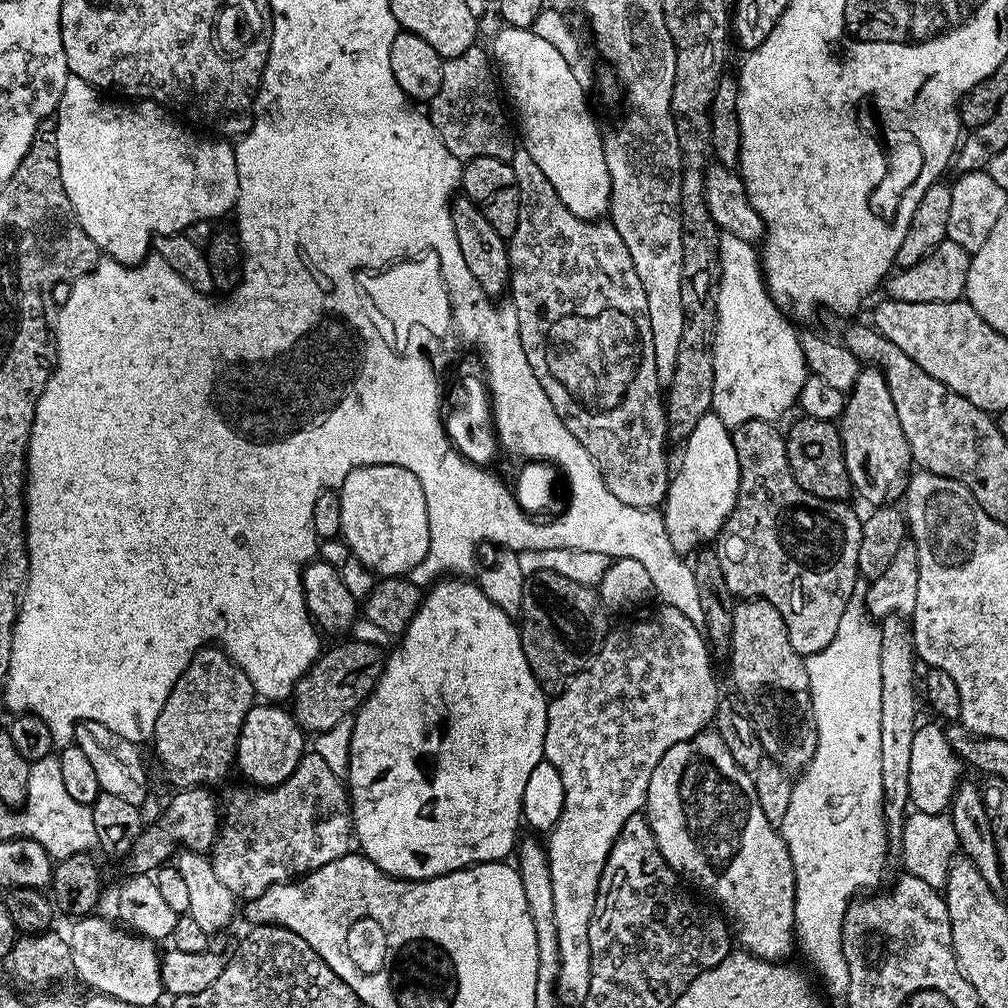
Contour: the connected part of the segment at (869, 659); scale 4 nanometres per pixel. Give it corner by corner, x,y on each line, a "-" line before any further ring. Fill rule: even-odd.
857,583
838,634
826,650
807,657
808,681
812,695
812,709
816,715
818,746
814,758
793,783
790,807
786,818
778,826
780,836
788,844
790,862
794,862
796,897
794,918
795,939
808,951
812,964
824,975
832,992
847,993
848,963
844,953
844,915
849,904
863,888
872,888
884,872
884,858
888,856
888,839
884,825
882,798
882,662
880,661
880,624
869,616
864,598
868,584

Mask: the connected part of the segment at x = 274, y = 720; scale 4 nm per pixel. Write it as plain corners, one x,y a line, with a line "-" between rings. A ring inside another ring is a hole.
256,702
242,722
236,743
235,767
256,788
273,788
294,774
298,762
304,757
306,733
292,717
287,707
276,702

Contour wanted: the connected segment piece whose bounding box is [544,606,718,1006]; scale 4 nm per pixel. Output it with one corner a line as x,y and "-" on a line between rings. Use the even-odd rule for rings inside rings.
659,606
653,610
649,616
644,616
641,620
632,620
629,624
620,624
611,629
605,636
602,646
596,655
593,656
586,668
572,677
568,685
561,690
557,696
551,697
548,706
548,721
546,722
546,738
544,739
544,760
554,770
558,770
558,778
562,778
562,790
564,791
564,801
562,802
562,814
558,822
552,827
552,831
547,833
546,851
548,853
548,865
550,866
550,886
554,886
554,926
558,930
558,954
560,955
560,969
556,979
556,991
563,1003
583,1005
586,994
590,990
590,918
594,914
594,902
598,894
600,879
604,873
604,867
608,861
610,850
622,830
626,826
626,818
630,814
641,811
645,807
648,799
648,787
650,786
650,774
654,774
654,766
662,762
662,754
670,750
670,746
678,746
678,742
686,742
694,738
699,732
705,731
716,719
716,676
712,673
713,655
710,653
710,646
706,641
701,629
682,610

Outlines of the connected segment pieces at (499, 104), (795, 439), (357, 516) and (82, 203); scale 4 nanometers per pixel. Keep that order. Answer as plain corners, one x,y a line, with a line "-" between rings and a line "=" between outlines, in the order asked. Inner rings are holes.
480,46
458,54
458,58
445,60
442,66
442,86
438,86
438,94
434,94
427,105
426,115
432,121
438,138
442,138
446,150
450,150
450,154
462,162
474,158
511,161
518,151
518,132
513,117
506,111
493,61
=
800,418
800,421
786,432
784,445
792,477
794,482
798,482
798,486
802,486
802,490
823,500
841,502
847,501
853,495
850,474
846,470
846,458
842,454
840,430
833,421
=
372,464
357,466
354,471
348,472
344,481
338,489
340,501
342,502
342,526
340,527
340,536
343,541
348,544
348,548
353,557
356,557
377,577
387,578
389,576
407,577
416,569
419,564
426,558
426,554
430,550
430,522
428,521
428,511
426,510
426,494
422,494
422,486
418,482
418,478
414,478
414,474
410,470
406,470
400,464
=
71,74
66,78
66,90
62,90
62,98
60,99
60,105
56,107
54,113
54,121
56,120
56,129
54,129
54,135
56,137
56,145
58,146
58,166
62,170
62,186
66,190
66,194
70,198
70,202
72,203
72,209
74,210
74,214
78,218
78,222
82,226
82,230
86,230
86,234
90,234
90,238
95,242
100,248
101,253
105,257
116,260
120,264
126,264
129,266
135,266
144,261
144,257
149,255
150,245
153,243
155,237
158,236
174,236
177,234
187,233
188,228
194,222
202,222
203,220
211,220
213,222
219,221
219,216
224,216
233,211
236,206
236,199
238,198
238,166
236,165
236,150
235,147
227,139
224,138
212,138
216,140
207,140
204,136
191,136
190,133
187,132
186,129
183,128
185,125
183,123
180,124
172,124
173,117
170,115
169,109
159,105
155,100
142,100
137,99
135,102
124,102
128,104
115,104
112,101
112,98
109,98
107,95
102,94
101,89
95,88
93,84
87,84
85,80
82,78
78,78
77,76
73,76

